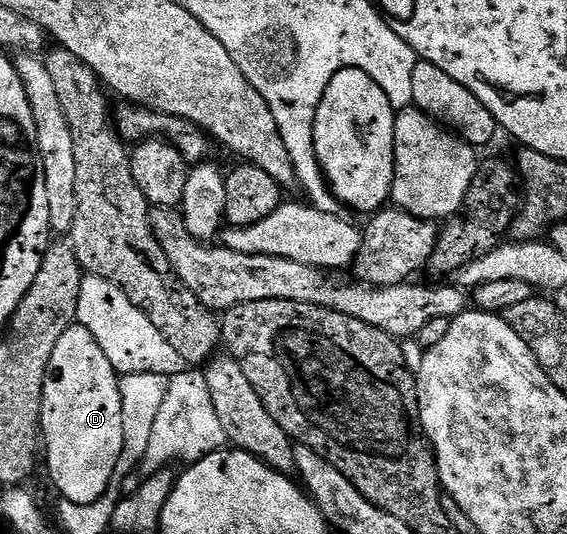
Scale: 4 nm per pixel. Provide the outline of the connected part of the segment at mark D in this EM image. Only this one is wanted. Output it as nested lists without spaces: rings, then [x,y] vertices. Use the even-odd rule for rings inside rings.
[[[77,324],[70,326],[56,340],[43,384],[41,437],[44,439],[44,458],[50,464],[50,478],[54,486],[72,506],[87,506],[108,488],[114,475],[120,452],[124,448],[124,416],[120,404],[120,375],[112,368],[104,348],[96,342],[88,328]]]

